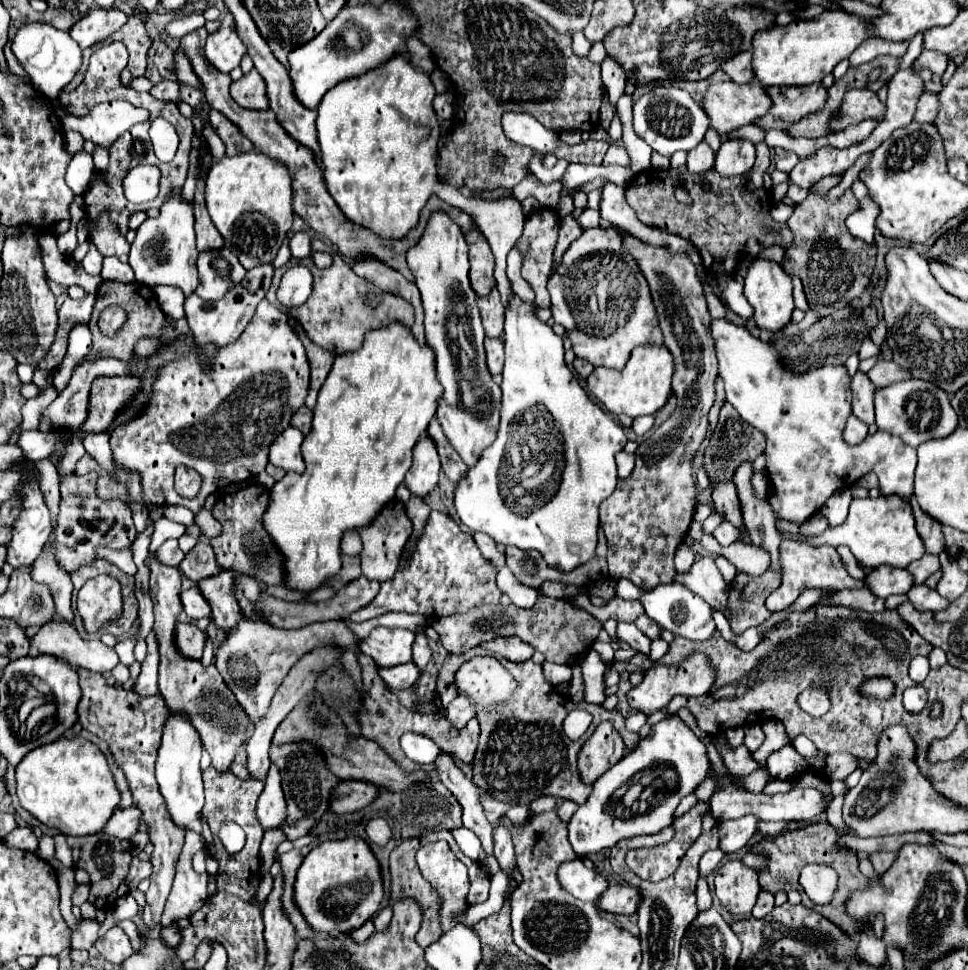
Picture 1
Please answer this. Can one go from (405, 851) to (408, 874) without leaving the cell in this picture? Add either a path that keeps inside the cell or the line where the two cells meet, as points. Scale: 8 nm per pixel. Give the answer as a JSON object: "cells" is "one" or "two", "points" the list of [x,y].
{"cells":"one","points":[[404,863]]}

